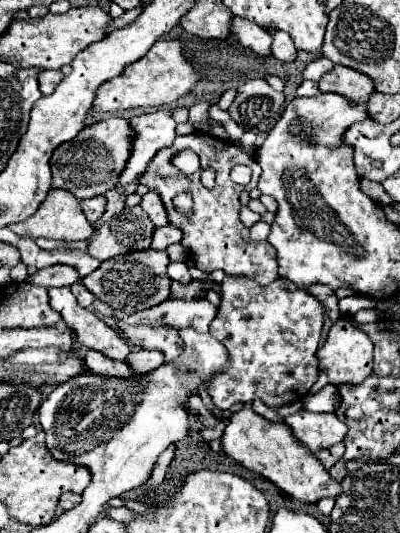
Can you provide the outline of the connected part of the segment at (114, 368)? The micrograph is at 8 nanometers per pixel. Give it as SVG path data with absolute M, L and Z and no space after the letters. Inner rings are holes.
M95 350L87 352L85 364L89 366L89 370L93 374L99 374L99 376L115 376L115 378L131 378L133 376L133 372L127 364L113 362L111 358L105 358L105 356L97 354Z

